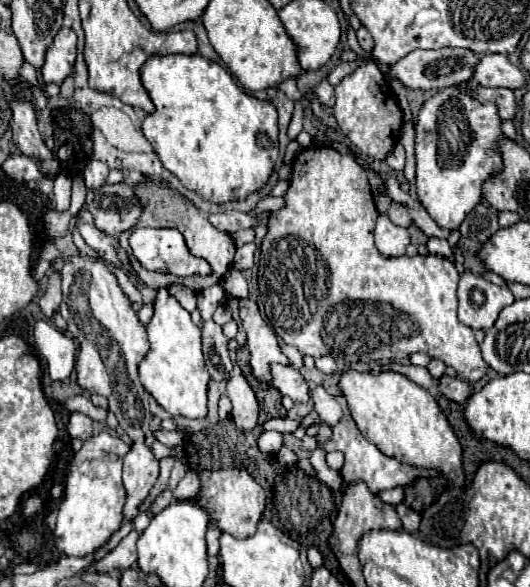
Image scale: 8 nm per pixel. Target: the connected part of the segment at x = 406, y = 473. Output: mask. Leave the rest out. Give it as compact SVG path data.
M337 396L337 402L343 406L345 410L345 416L343 420L333 428L333 438L329 442L323 444L323 448L327 452L331 450L341 450L345 454L345 464L341 468L341 476L343 480L349 484L349 482L357 482L357 480L363 480L371 492L381 492L381 490L391 490L391 488L397 488L397 486L407 486L409 482L417 480L417 478L433 478L437 476L439 472L437 470L425 470L425 468L415 468L415 466L407 466L407 464L401 464L397 462L395 458L389 458L385 456L375 444L367 442L365 436L359 432L359 428L355 426L351 414L347 412L347 404L345 404L345 398L343 396Z

